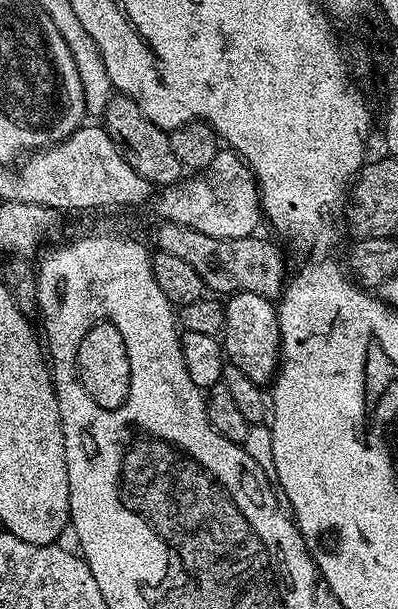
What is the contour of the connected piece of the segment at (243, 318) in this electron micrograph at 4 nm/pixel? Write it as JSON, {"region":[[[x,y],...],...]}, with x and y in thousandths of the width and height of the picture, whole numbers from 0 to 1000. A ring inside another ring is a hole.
{"region":[[[593,478],[585,484],[570,486],[568,496],[563,498],[558,568],[570,594],[583,596],[598,606],[608,606],[608,612],[618,612],[618,619],[628,619],[628,626],[656,632],[681,631],[693,614],[693,606],[704,601],[701,519],[704,512],[696,499],[668,488],[648,488],[648,481],[608,481],[606,478]]]}

